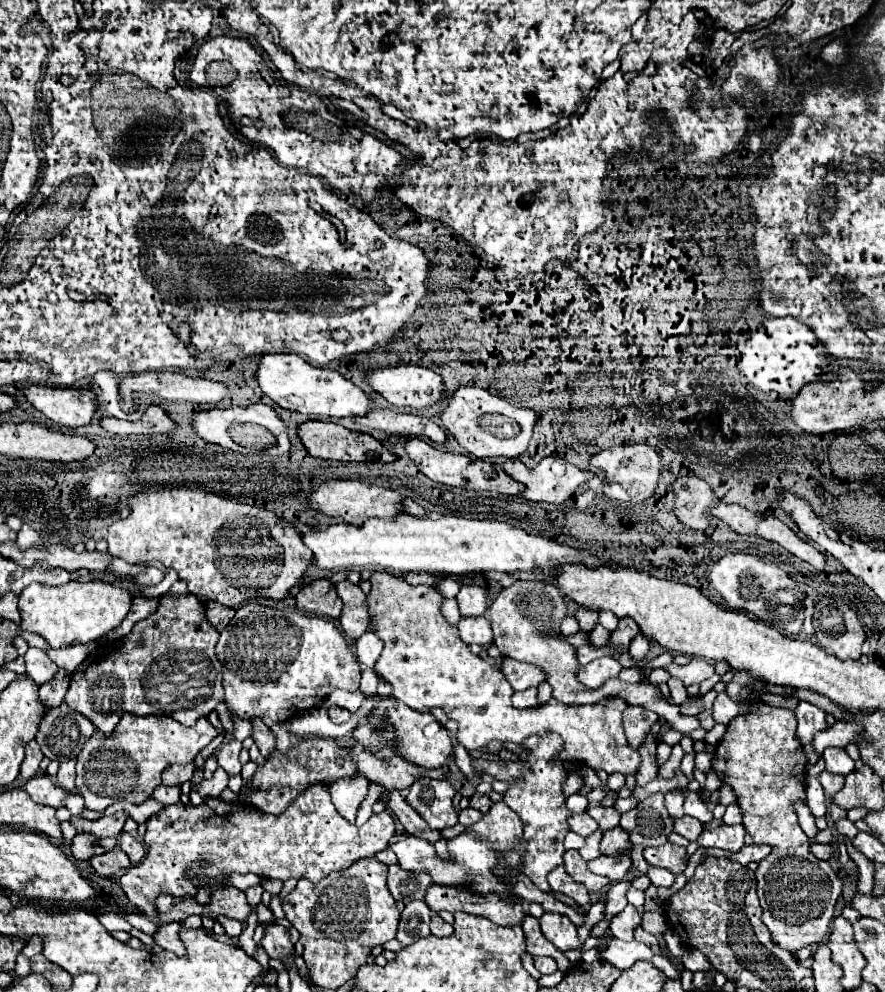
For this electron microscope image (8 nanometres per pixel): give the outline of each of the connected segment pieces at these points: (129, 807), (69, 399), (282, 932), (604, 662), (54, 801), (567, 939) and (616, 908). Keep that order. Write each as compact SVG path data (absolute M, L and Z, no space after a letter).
M148 799L146 803L142 805L132 805L132 803L114 803L110 805L108 809L102 811L102 815L109 816L114 813L114 811L128 811L130 817L136 821L136 823L146 823L150 817L154 817L160 809L164 809L166 805L164 803L158 803L154 799Z
M28 385L22 391L30 405L34 405L40 413L64 427L82 427L92 421L96 411L94 401L80 401L78 391L60 389L60 387L42 387Z
M276 923L266 925L264 937L262 937L262 947L266 949L266 953L272 959L280 959L286 965L294 965L294 959L290 955L294 951L294 945L290 943L288 929L284 929L282 925L276 925Z
M600 657L588 665L582 665L578 669L578 681L584 683L588 689L598 689L602 687L602 683L606 683L608 679L618 677L618 673L622 671L620 663L612 657Z
M38 775L38 777L32 777L30 781L26 781L24 785L26 793L30 795L30 799L34 803L42 803L42 805L50 805L54 809L58 809L62 805L62 801L66 799L66 791L56 787L48 777L44 775Z
M544 913L542 919L540 919L540 925L542 925L544 937L550 943L554 943L560 951L576 949L580 945L580 939L578 939L578 933L576 933L576 925L566 915Z
M622 881L622 883L614 883L614 885L608 889L608 893L606 893L606 909L604 909L608 921L610 921L612 917L616 917L618 913L622 913L624 907L628 905L628 901L626 901L626 891L628 891L628 887L630 887L630 883L628 883L628 881Z

